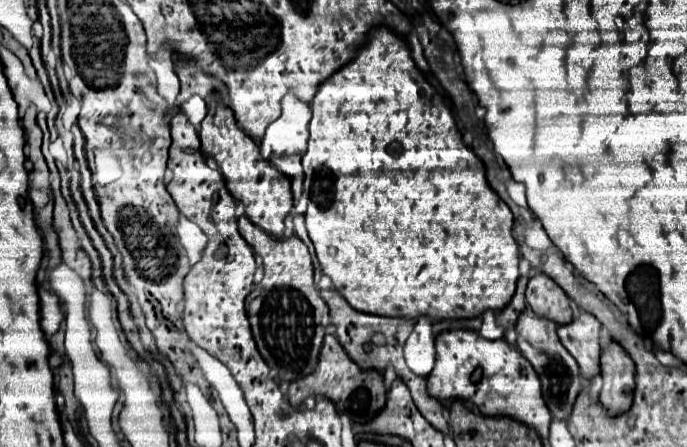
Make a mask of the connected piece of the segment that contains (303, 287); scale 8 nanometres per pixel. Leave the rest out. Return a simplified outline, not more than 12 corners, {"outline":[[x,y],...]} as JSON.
{"outline":[[239,218],[247,316],[271,376],[311,374],[329,310],[307,246]]}

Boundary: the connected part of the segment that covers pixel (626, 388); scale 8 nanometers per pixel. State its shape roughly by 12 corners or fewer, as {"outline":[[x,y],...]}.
{"outline":[[609,340],[601,350],[601,404],[621,414],[633,400],[635,364]]}

